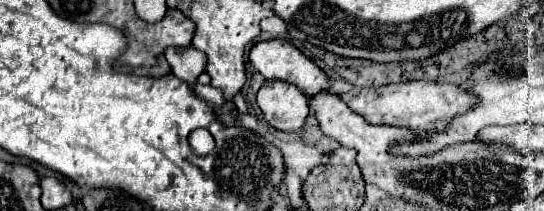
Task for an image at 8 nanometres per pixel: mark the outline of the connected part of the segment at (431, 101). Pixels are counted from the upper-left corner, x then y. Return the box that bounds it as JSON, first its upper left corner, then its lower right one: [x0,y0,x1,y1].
[340,81,478,133]

